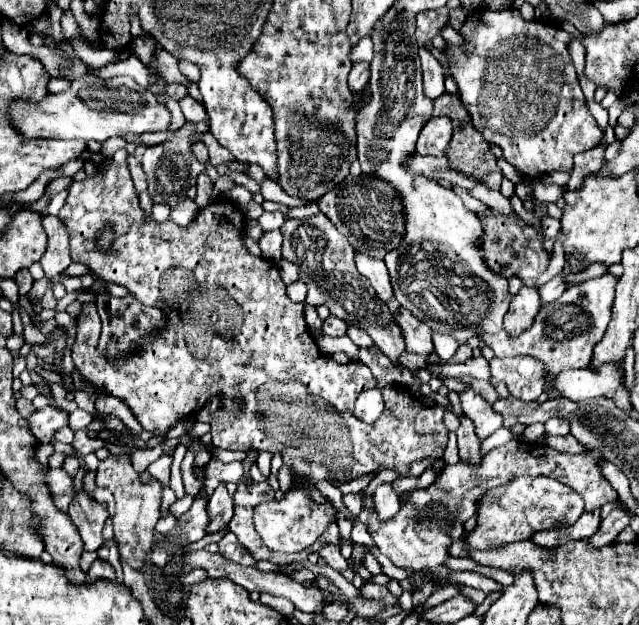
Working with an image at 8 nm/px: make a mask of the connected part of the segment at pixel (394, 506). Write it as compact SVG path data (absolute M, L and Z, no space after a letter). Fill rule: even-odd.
M383 483L381 487L377 487L377 491L373 493L373 501L375 501L375 511L377 511L377 519L379 521L387 521L393 515L397 515L397 511L401 509L399 505L399 497L397 493L391 489L389 483Z

